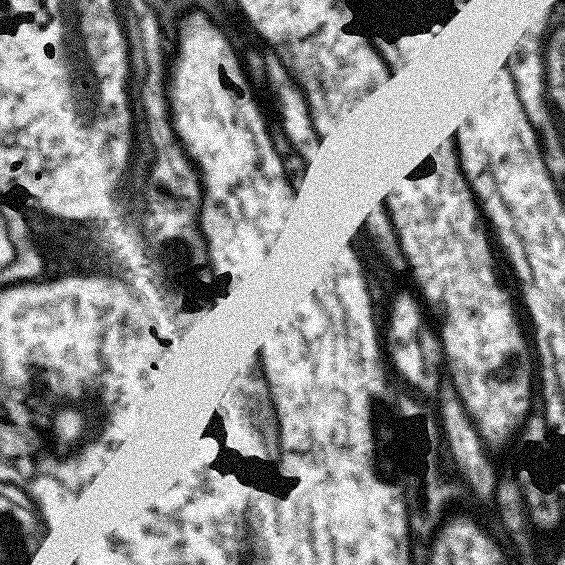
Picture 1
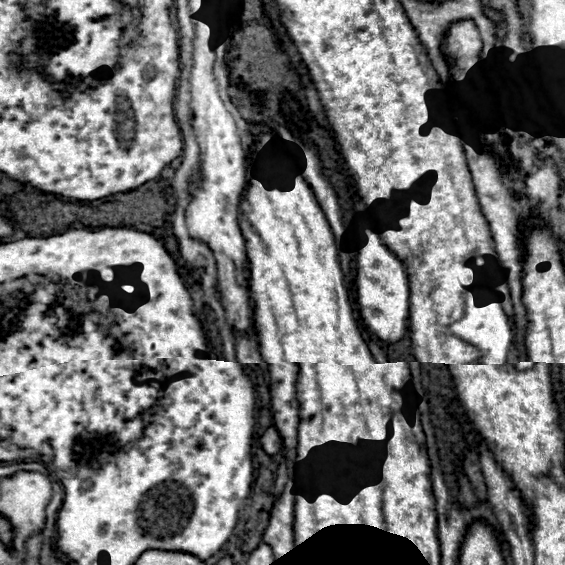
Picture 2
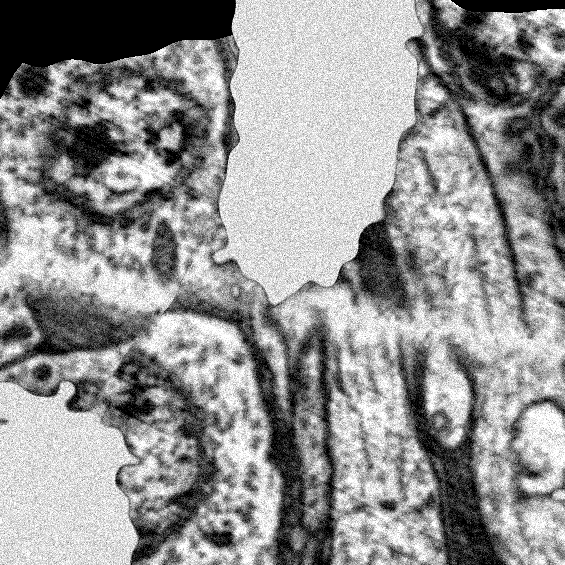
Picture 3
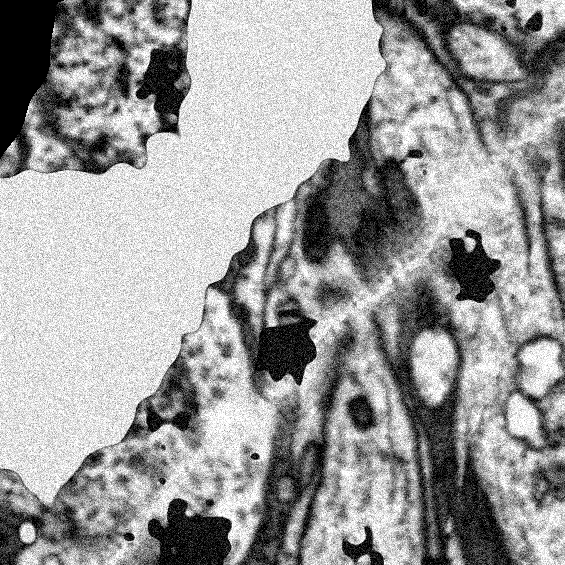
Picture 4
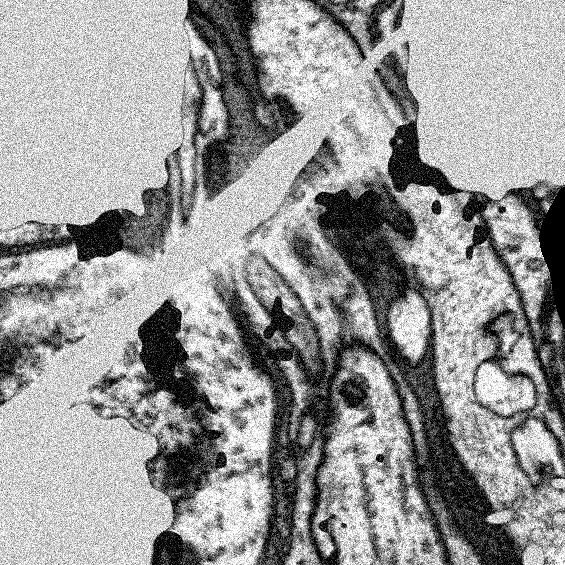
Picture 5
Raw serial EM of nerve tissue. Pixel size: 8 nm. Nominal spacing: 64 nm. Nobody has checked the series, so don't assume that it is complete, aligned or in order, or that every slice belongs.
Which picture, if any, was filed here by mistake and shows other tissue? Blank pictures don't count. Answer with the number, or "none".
none

